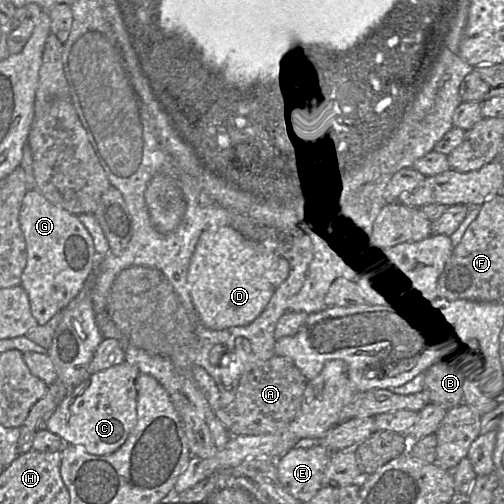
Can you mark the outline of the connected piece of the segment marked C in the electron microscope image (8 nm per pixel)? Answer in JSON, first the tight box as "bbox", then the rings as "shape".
{"bbox":[46,361,140,456],"shape":[[[123,361],[90,375],[73,388],[48,415],[46,429],[62,438],[65,445],[81,445],[92,455],[104,456],[117,451],[137,422],[135,379],[140,370]]]}

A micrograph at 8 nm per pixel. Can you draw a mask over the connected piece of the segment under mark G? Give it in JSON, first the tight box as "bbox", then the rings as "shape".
{"bbox":[19,189,101,325],"shape":[[[36,189],[25,193],[19,223],[27,253],[20,286],[28,294],[37,325],[44,325],[76,297],[86,282],[91,282],[101,258],[78,216],[54,205]]]}

